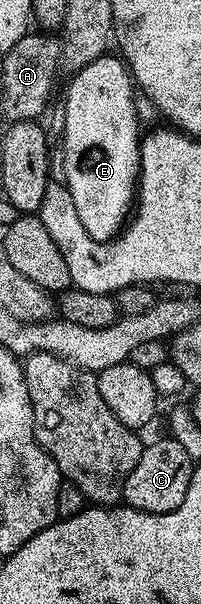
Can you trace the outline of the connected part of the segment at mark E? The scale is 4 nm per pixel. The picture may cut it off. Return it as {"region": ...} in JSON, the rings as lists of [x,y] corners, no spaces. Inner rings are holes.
{"region":[[[106,54],[82,63],[80,65],[82,68],[74,74],[73,81],[69,84],[69,101],[65,104],[65,177],[63,177],[63,183],[68,188],[69,198],[79,214],[79,222],[92,240],[114,239],[122,223],[121,218],[125,214],[128,215],[134,203],[135,177],[139,172],[139,156],[136,152],[137,133],[135,134],[137,116],[133,113],[132,100],[133,92],[135,96],[135,85],[128,67],[116,55],[114,56]]]}

